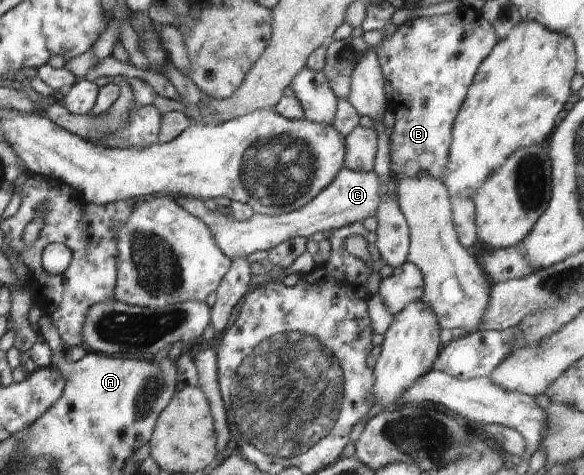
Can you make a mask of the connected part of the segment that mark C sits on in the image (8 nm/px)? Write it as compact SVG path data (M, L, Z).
M343 167L336 179L323 192L320 192L311 202L302 208L292 210L286 214L269 216L254 213L247 220L235 220L233 217L224 216L218 211L209 210L204 204L204 199L191 199L186 202L190 214L202 220L216 244L228 259L242 256L246 258L255 252L268 251L282 242L295 237L310 238L316 232L332 232L342 226L363 222L369 216L375 216L382 194L397 194L396 181L388 184L379 184L378 176L372 172L354 172Z

